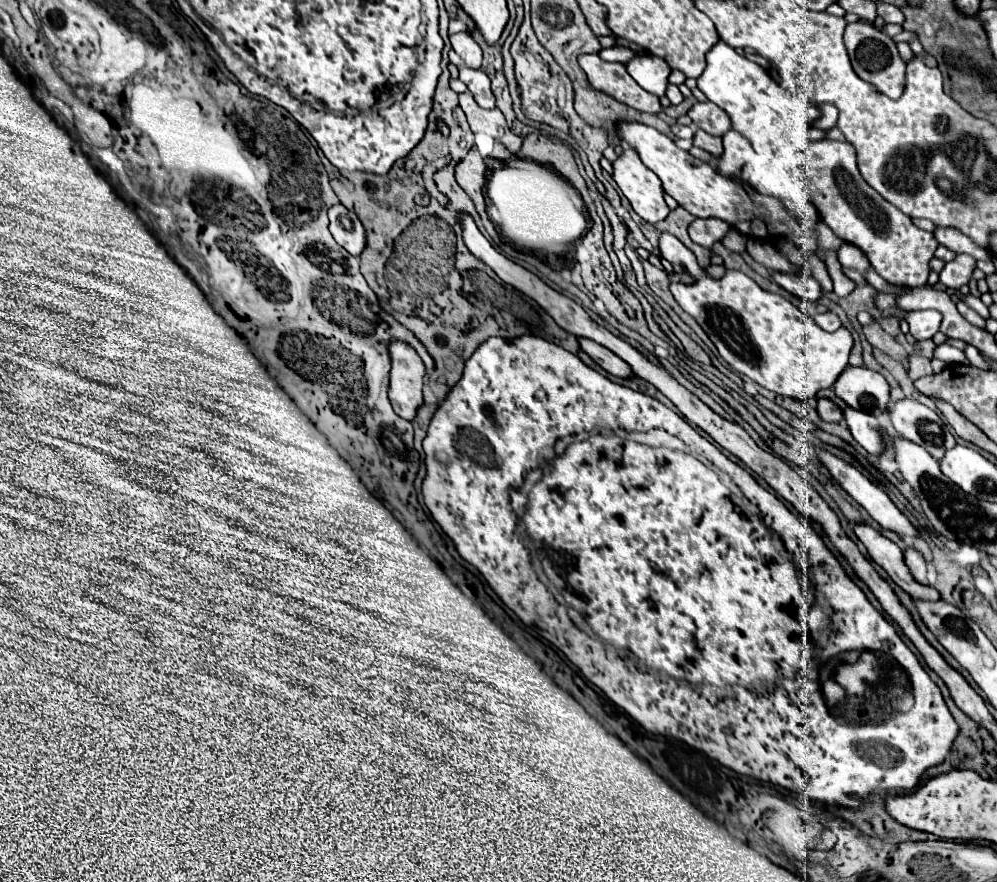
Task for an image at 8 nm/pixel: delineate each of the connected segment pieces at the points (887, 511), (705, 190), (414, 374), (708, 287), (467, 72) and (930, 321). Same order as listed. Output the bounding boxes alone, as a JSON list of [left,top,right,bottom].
[[814,446,918,538],[616,120,818,254],[388,340,426,420],[660,234,854,400],[460,66,496,110],[898,310,942,340]]

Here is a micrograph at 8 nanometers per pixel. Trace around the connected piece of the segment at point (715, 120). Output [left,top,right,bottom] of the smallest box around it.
[688,102,732,136]

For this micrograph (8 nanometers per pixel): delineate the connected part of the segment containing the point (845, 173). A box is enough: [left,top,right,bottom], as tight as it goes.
[804,140,938,286]

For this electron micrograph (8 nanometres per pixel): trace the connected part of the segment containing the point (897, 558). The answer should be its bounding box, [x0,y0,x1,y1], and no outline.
[854,524,940,602]

